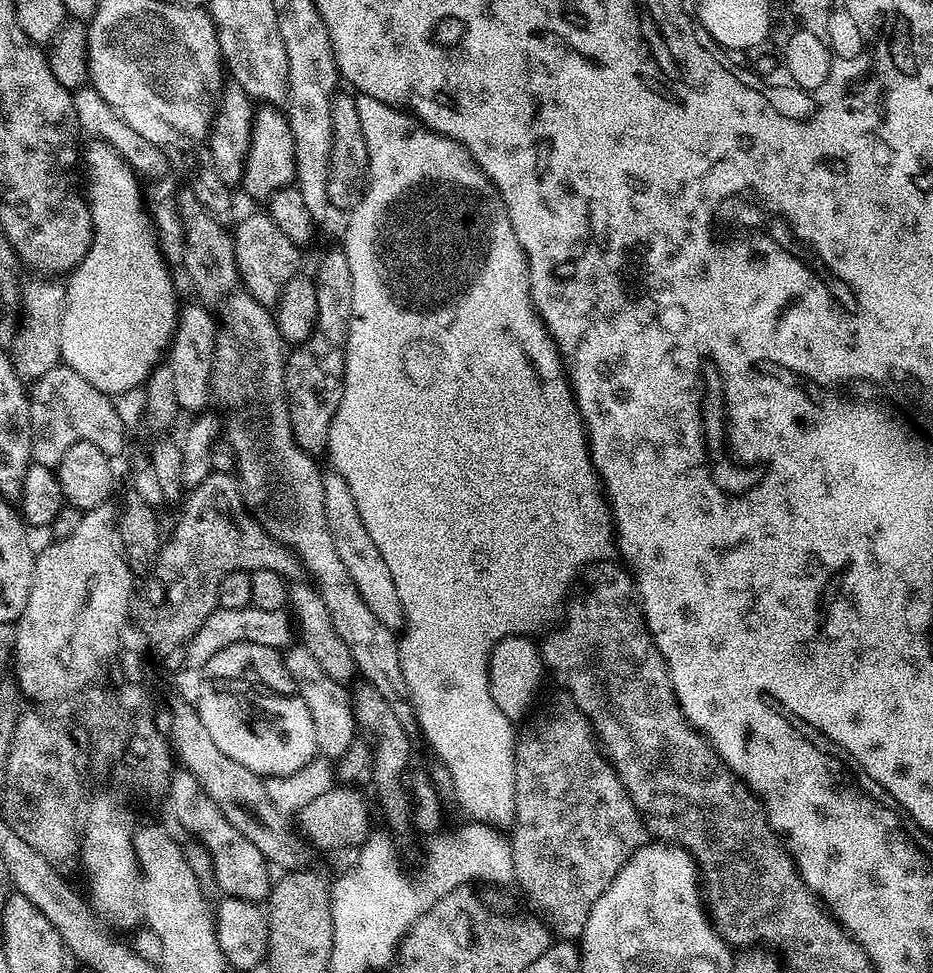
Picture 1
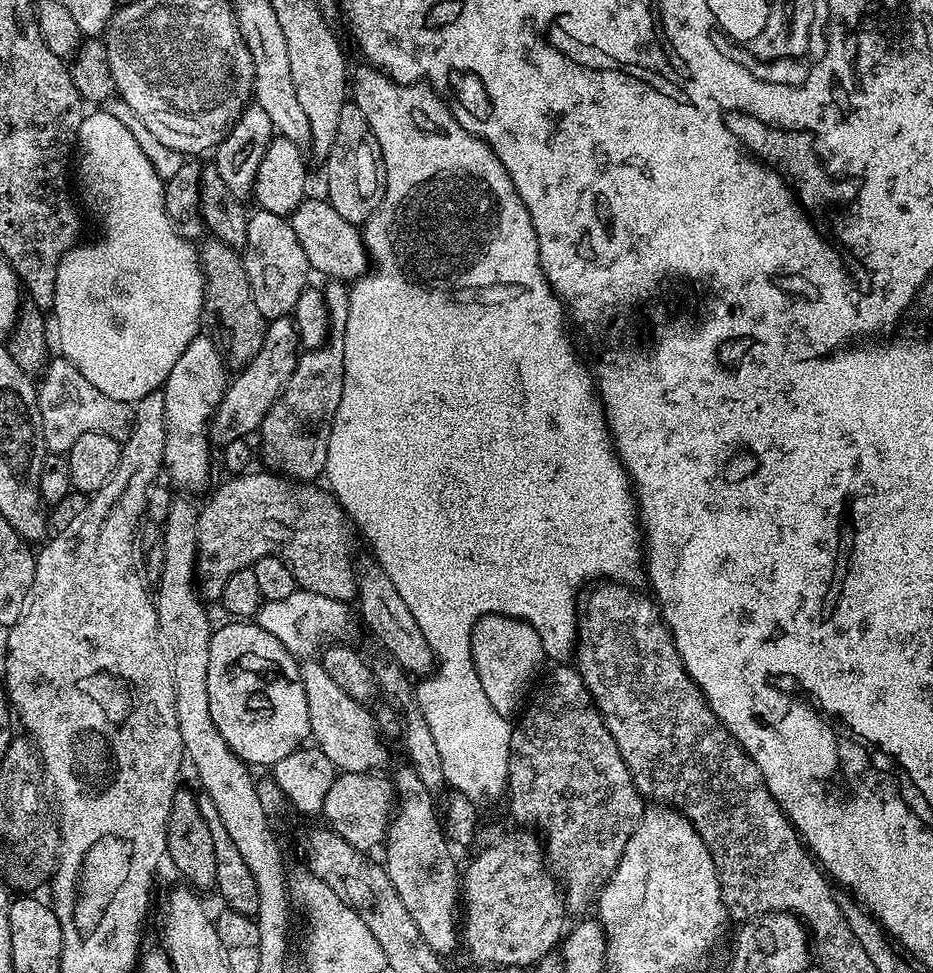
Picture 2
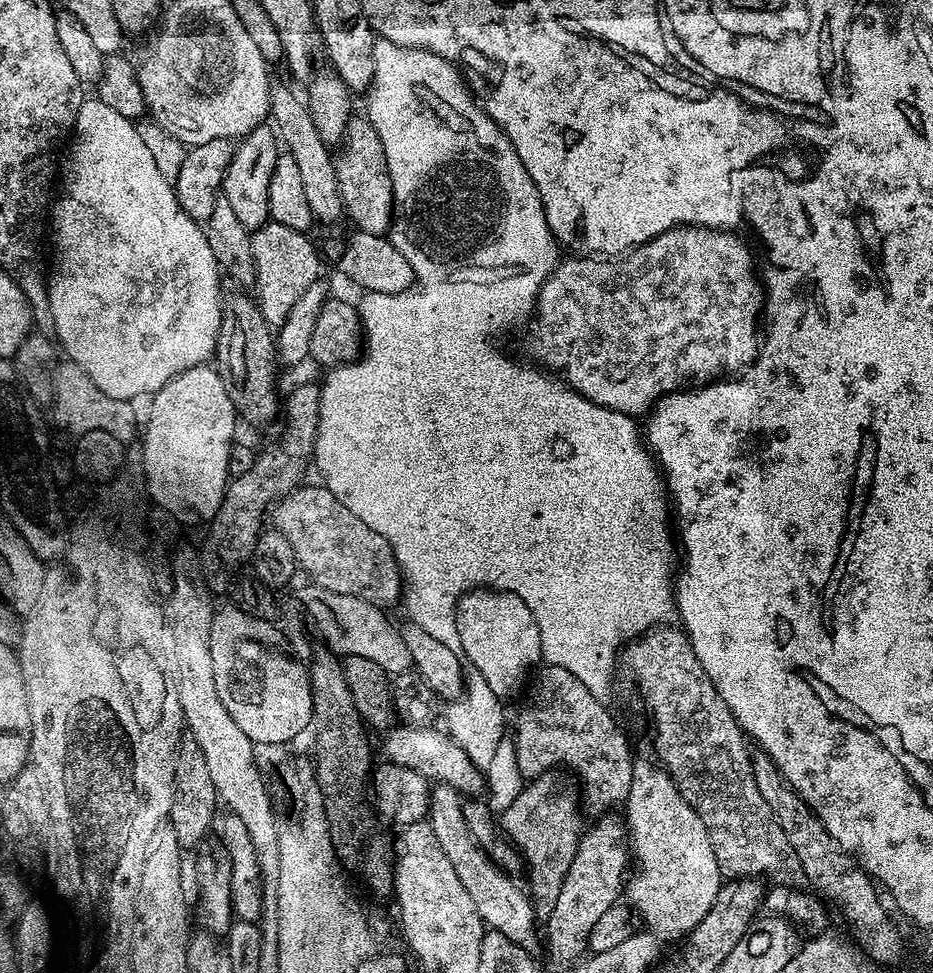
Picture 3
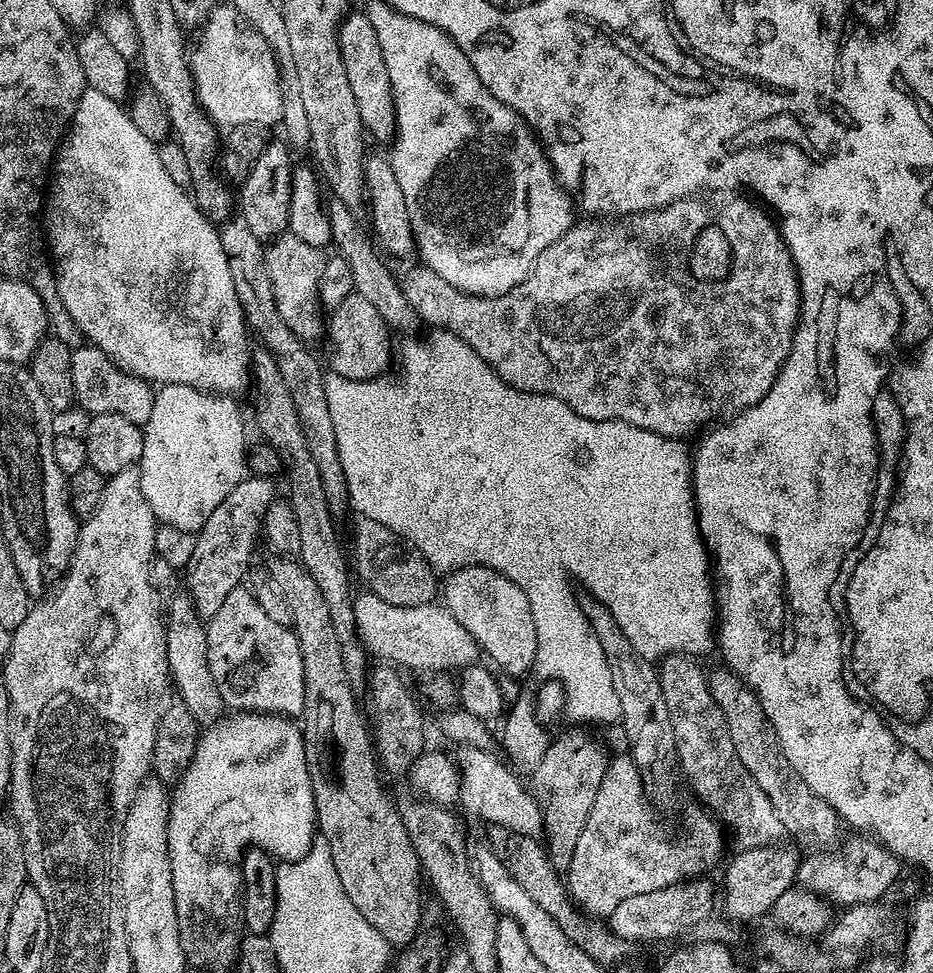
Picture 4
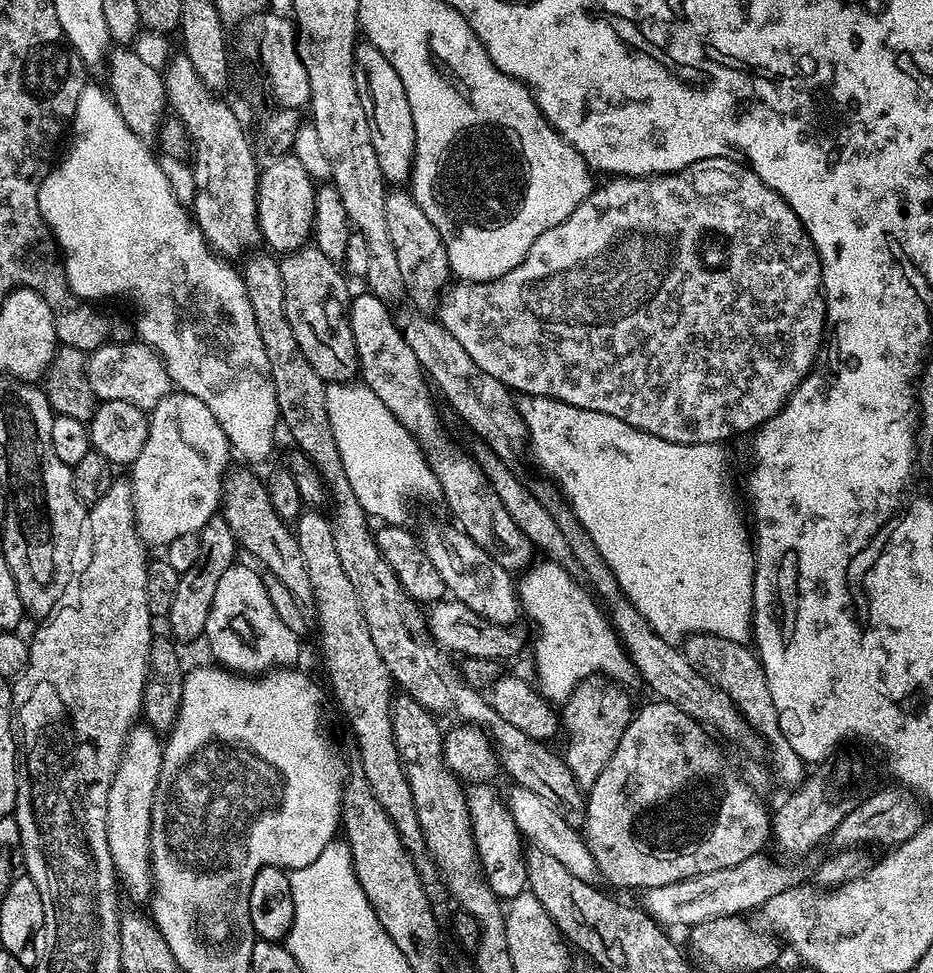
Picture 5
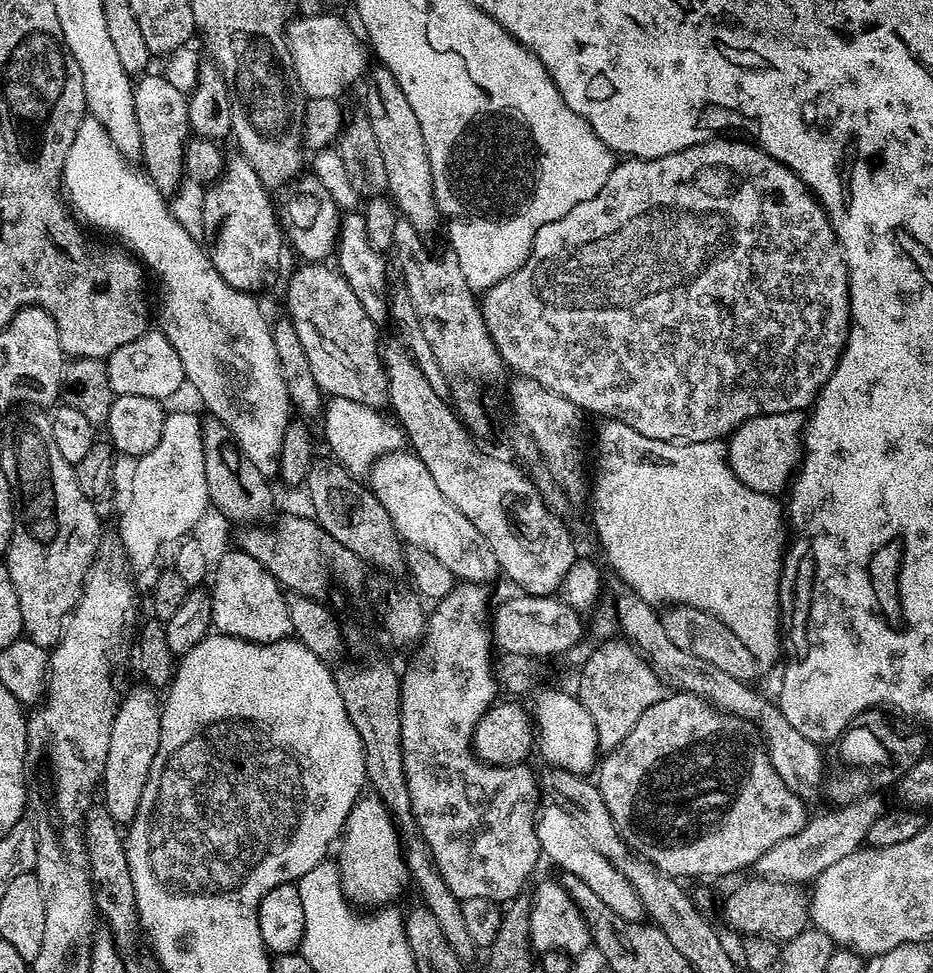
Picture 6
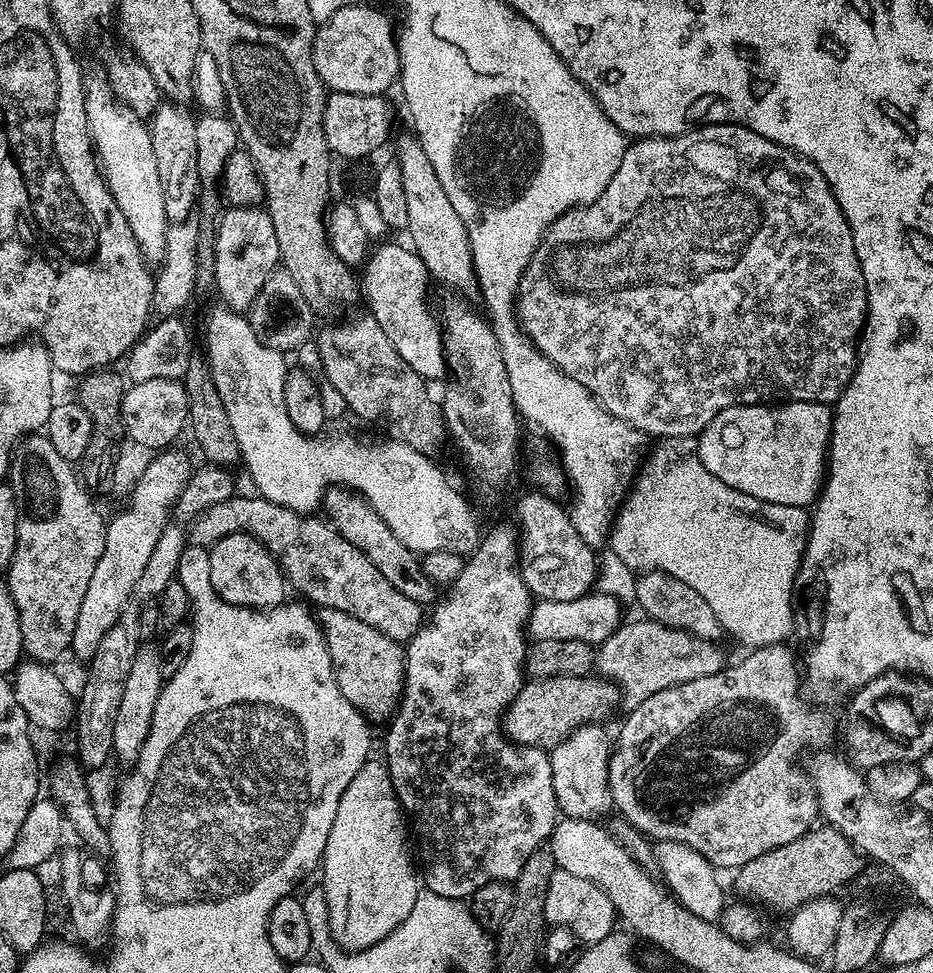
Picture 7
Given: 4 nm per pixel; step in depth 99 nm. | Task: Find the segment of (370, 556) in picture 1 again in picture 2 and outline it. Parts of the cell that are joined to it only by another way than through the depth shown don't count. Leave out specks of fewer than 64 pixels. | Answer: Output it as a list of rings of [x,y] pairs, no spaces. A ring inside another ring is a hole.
[[[369,562],[363,569],[358,572],[358,601],[360,600],[360,612],[358,608],[358,616],[370,631],[376,635],[376,640],[385,648],[387,655],[391,659],[396,660],[404,667],[404,671],[416,678],[423,678],[433,671],[434,657],[430,646],[426,642],[426,634],[422,634],[422,629],[418,627],[418,622],[414,622],[414,614],[410,614],[410,609],[406,607],[406,602],[398,594],[398,589],[394,586],[394,582],[390,582],[390,574],[386,574],[386,570],[382,570],[380,565],[375,562]]]

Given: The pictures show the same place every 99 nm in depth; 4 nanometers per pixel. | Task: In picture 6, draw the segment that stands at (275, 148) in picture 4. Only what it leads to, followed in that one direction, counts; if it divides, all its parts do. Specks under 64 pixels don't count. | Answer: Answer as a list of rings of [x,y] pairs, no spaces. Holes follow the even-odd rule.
[[[301,174],[279,189],[278,216],[282,221],[282,231],[291,251],[293,248],[301,256],[301,261],[324,262],[333,255],[336,237],[340,234],[341,215],[329,191],[312,174]]]

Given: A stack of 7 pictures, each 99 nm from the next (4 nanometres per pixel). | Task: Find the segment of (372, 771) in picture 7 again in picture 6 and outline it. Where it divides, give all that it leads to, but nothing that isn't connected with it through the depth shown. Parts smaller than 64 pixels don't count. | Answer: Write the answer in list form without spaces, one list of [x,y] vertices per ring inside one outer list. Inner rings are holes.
[[[364,794],[357,800],[350,810],[348,821],[344,823],[343,833],[338,840],[339,848],[340,882],[353,901],[365,900],[368,904],[376,904],[375,906],[388,906],[403,890],[404,883],[409,883],[398,825],[379,796]]]

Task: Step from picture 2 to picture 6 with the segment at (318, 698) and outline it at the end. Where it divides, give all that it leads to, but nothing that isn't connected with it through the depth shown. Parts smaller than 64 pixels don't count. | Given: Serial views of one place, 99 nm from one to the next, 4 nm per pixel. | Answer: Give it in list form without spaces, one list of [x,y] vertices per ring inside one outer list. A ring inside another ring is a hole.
[[[555,802],[546,804],[539,809],[536,818],[536,833],[541,853],[547,859],[549,856],[561,868],[561,873],[582,878],[582,882],[586,882],[586,886],[590,886],[590,890],[594,890],[594,894],[598,894],[598,898],[602,898],[602,902],[606,902],[606,906],[614,910],[614,914],[622,914],[622,918],[631,920],[644,920],[646,916],[644,906],[634,886],[630,886],[630,882],[590,844],[586,834],[582,834],[578,822],[574,822],[574,818],[566,809]]]

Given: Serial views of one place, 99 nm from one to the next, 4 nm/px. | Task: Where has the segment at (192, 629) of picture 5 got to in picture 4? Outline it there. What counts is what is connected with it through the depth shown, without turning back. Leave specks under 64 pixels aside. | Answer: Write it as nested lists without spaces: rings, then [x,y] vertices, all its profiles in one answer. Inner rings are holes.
[[[245,475],[244,479],[238,482],[238,486],[234,486],[234,490],[230,490],[230,494],[226,494],[226,498],[222,498],[218,510],[214,510],[214,514],[210,514],[210,518],[206,518],[206,522],[196,533],[194,554],[183,573],[182,580],[183,583],[184,580],[188,583],[186,594],[191,598],[193,606],[196,607],[196,614],[201,621],[212,620],[214,614],[218,614],[222,602],[226,602],[230,590],[241,587],[242,581],[247,577],[248,569],[253,563],[252,551],[256,548],[256,538],[258,542],[258,537],[262,532],[264,515],[272,500],[277,499],[278,496],[275,486],[271,483],[275,484],[268,476]]]

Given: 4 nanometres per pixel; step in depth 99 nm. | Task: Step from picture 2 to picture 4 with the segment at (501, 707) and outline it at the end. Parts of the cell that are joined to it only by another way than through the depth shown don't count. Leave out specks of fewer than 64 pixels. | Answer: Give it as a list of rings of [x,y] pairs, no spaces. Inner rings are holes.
[[[485,564],[457,568],[447,573],[445,580],[448,581],[442,584],[442,603],[466,630],[470,630],[477,649],[512,676],[531,673],[538,641],[530,604],[519,586]]]

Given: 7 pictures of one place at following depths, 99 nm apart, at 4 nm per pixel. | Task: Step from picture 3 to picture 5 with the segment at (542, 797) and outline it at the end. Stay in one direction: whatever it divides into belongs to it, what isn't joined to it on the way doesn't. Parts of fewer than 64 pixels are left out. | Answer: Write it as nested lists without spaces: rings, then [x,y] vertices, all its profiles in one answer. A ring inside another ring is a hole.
[[[603,675],[591,676],[583,680],[566,701],[568,745],[562,748],[562,757],[580,787],[585,790],[594,786],[598,774],[606,770],[606,762],[614,758],[614,750],[618,750],[618,742],[622,742],[622,734],[626,734],[626,726],[634,715],[631,698],[620,696],[615,688],[617,685],[612,682],[607,684],[606,681]]]

